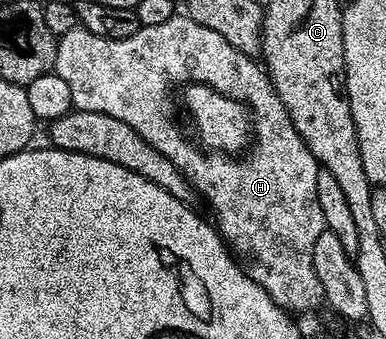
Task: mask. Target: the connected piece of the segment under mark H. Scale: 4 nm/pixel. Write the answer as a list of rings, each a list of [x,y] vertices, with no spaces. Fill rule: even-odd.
[[[187,16],[171,18],[166,20],[166,24],[141,26],[138,32],[134,32],[134,36],[126,36],[126,40],[106,40],[102,36],[94,36],[94,32],[77,24],[70,32],[59,35],[54,73],[62,76],[66,84],[70,84],[70,96],[75,109],[102,112],[106,116],[114,116],[114,120],[122,120],[122,124],[130,124],[130,128],[134,128],[142,140],[158,148],[162,156],[170,159],[183,172],[193,191],[208,198],[216,213],[214,222],[220,237],[243,259],[242,268],[250,280],[262,287],[281,308],[297,312],[296,310],[312,310],[316,305],[321,305],[320,285],[314,272],[314,244],[326,229],[316,191],[318,172],[322,167],[294,128],[271,80],[253,55],[238,52],[238,48],[234,48],[234,44],[229,44],[227,40],[222,40],[218,32],[213,32],[211,28],[206,28]],[[185,84],[209,86],[233,102],[243,102],[248,107],[258,123],[258,133],[254,145],[247,153],[233,160],[216,152],[205,153],[184,139],[184,134],[176,123],[172,89]]]

